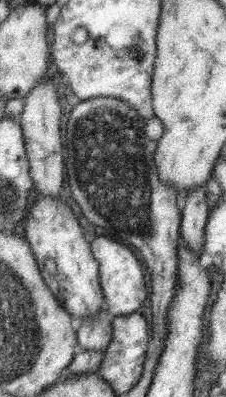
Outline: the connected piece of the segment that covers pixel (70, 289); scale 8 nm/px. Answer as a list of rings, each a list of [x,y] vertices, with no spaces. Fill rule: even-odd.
[[[39,193],[35,197],[35,205],[26,214],[25,237],[35,254],[47,287],[73,317],[82,320],[76,331],[79,349],[104,353],[112,340],[112,315],[105,306],[99,262],[93,255],[91,244],[85,239],[81,224],[63,199]]]

